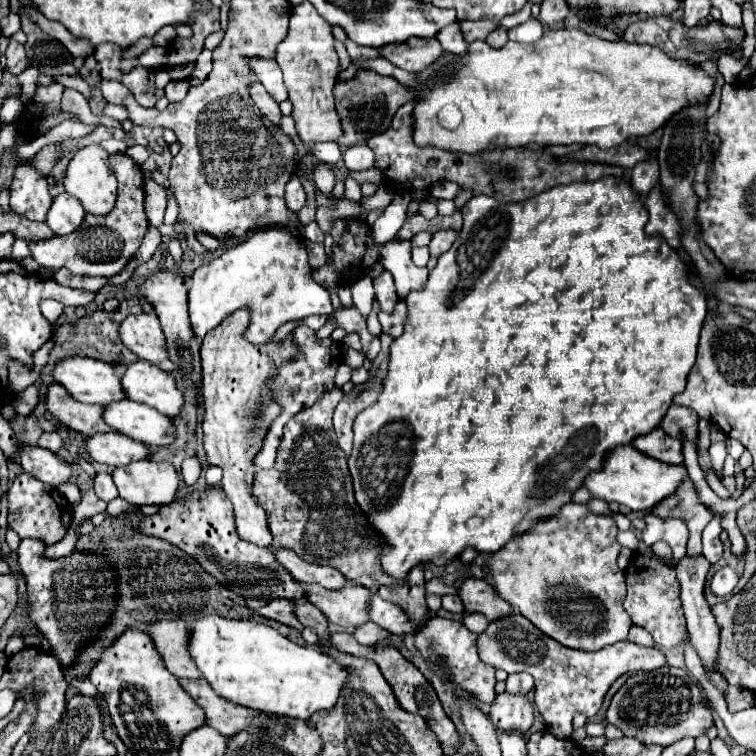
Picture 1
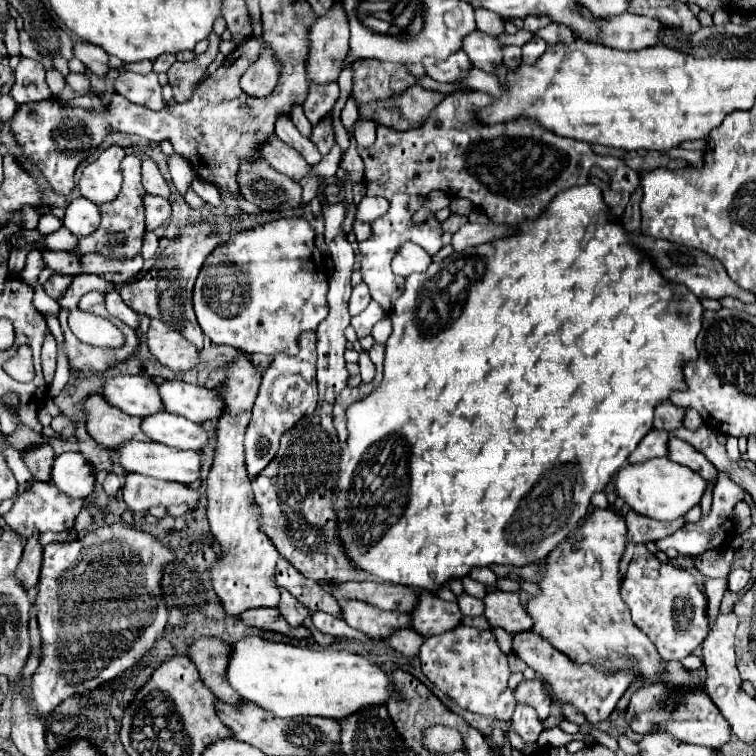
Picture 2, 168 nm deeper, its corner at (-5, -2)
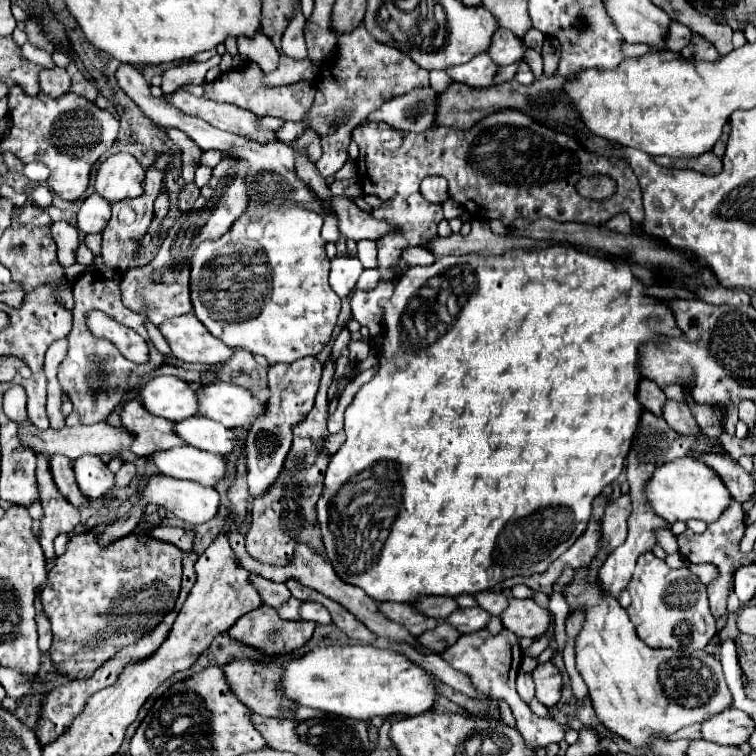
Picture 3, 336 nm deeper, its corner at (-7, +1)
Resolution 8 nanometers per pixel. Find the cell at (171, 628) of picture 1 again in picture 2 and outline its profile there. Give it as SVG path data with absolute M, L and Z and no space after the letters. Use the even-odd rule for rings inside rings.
M199 636L189 646L189 660L197 666L201 682L223 702L239 702L241 698L225 682L225 658L229 656L229 644L219 638Z

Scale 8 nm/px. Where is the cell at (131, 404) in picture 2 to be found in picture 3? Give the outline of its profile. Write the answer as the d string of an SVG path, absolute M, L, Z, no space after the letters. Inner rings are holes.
M171 375L155 377L141 387L139 395L145 409L157 417L165 417L169 421L183 421L199 415L197 391L191 387L191 383L183 379Z

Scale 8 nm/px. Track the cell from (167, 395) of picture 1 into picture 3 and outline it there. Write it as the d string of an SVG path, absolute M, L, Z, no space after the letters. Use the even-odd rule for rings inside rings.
M209 383L197 391L201 415L233 429L249 429L265 413L265 405L253 393L235 383Z

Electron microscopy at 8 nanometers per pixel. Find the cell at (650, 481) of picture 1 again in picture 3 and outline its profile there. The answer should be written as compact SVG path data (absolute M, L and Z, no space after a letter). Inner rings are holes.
M689 455L659 465L651 483L645 489L645 497L651 501L655 513L669 523L701 519L709 525L715 519L719 519L723 511L731 505L731 493L723 485L723 479L703 461L695 461Z

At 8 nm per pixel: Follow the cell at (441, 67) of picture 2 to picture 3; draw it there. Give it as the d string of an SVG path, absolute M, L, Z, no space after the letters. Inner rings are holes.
M477 55L471 63L461 67L449 67L447 75L469 87L491 87L493 79L501 67L489 55Z

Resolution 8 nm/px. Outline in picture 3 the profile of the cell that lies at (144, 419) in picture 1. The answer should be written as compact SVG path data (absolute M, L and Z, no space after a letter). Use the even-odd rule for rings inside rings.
M207 417L183 419L175 423L175 429L181 439L185 439L189 445L203 449L203 451L229 455L233 447L237 445L235 429L227 429L221 423L215 423Z

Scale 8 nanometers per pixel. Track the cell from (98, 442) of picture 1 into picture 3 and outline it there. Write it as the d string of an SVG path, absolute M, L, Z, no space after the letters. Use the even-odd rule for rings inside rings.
M191 445L155 453L149 457L149 461L155 463L163 475L197 481L207 487L215 487L217 481L227 473L227 461L223 455L207 453Z

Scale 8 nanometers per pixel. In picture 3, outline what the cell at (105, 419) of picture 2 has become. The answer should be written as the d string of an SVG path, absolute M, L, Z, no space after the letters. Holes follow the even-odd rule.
M129 401L121 413L123 427L135 435L131 451L137 457L149 457L157 451L183 445L185 441L175 433L175 423L151 415L139 401Z

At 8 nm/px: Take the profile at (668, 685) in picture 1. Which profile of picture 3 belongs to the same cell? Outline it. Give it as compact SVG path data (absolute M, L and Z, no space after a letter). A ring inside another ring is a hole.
M731 707L731 711L723 711L711 717L711 721L701 723L703 739L719 743L719 745L739 747L749 741L753 731L755 731L755 721L747 713L735 707Z

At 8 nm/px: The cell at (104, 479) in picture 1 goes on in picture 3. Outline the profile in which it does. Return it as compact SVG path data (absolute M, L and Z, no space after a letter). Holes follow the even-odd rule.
M123 463L123 467L121 467L119 473L115 475L117 487L127 487L135 477L137 477L137 467L135 467L133 463Z

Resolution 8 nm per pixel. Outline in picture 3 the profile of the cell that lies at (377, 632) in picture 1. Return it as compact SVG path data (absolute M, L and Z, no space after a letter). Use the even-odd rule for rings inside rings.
M441 621L435 631L423 633L419 637L419 641L421 641L421 645L425 645L425 647L433 649L435 653L439 653L439 651L445 651L449 645L453 645L459 637L461 637L461 633L453 625L449 625L447 621ZM455 633L457 633L457 637L455 637Z

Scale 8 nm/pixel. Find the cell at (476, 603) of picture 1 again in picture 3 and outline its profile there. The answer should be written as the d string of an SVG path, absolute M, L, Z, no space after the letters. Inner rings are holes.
M509 599L507 611L501 613L505 629L513 631L517 637L541 637L551 625L551 615L547 609L541 609L533 599Z

